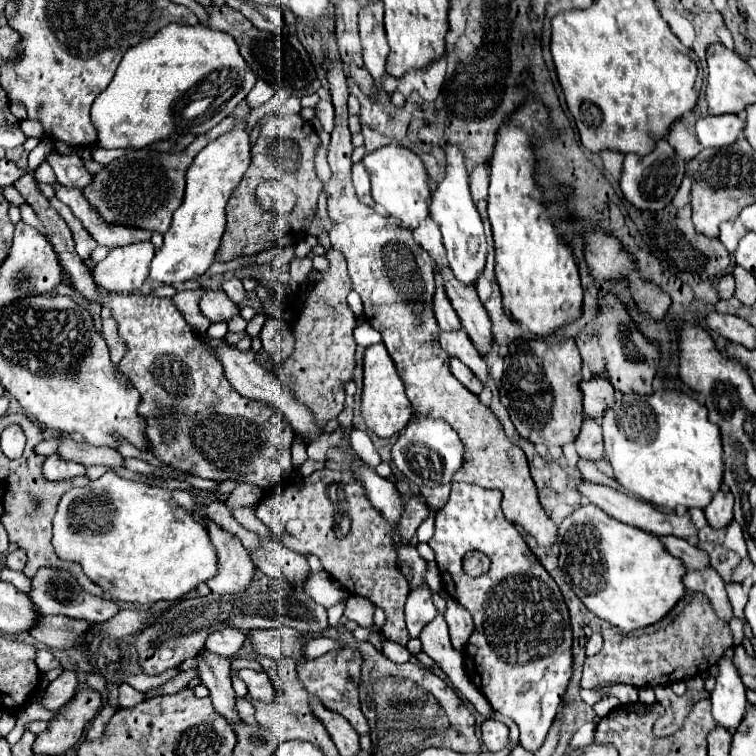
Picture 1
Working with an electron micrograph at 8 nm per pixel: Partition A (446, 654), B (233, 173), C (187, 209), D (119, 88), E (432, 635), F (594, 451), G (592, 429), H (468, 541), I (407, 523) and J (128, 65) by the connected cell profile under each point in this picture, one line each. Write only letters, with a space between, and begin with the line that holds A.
A E
B C
D J
F G
H
I

